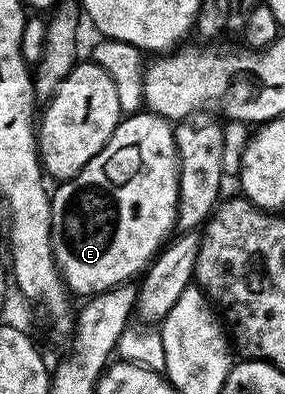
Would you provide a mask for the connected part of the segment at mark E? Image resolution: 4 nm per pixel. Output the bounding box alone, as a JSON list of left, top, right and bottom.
[50,111,178,295]

